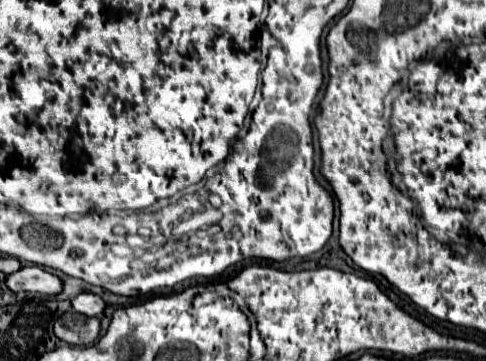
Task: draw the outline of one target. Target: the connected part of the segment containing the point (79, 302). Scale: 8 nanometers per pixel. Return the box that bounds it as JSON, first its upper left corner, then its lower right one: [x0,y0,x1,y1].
[72,294,106,316]

